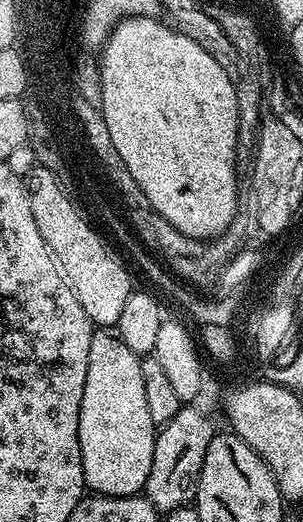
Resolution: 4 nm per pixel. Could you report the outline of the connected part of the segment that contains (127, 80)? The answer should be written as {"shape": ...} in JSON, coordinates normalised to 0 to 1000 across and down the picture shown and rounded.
{"shape":[[[413,31],[356,65],[327,107],[333,201],[330,216],[343,224],[350,251],[376,278],[376,287],[399,299],[416,326],[439,337],[459,368],[492,385],[495,400],[535,420],[554,423],[571,439],[601,450],[657,458],[710,458],[749,443],[752,429],[779,412],[782,345],[779,326],[779,261],[785,259],[785,190],[779,188],[779,157],[733,136],[733,121],[693,105],[693,98],[667,98],[640,75],[591,63],[554,44],[515,33]]]}

